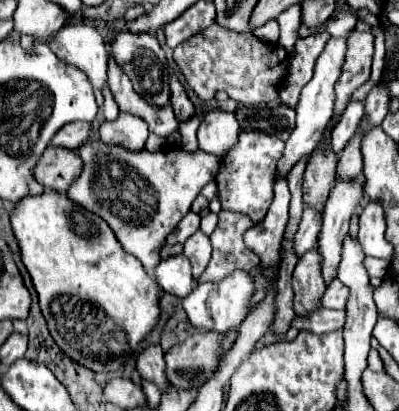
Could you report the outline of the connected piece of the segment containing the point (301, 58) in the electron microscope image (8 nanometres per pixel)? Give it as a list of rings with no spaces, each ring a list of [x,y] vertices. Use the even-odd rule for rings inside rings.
[[[321,32],[321,34],[313,34],[313,36],[297,40],[297,44],[291,52],[291,58],[289,58],[287,80],[283,82],[283,88],[279,92],[281,100],[287,106],[295,108],[303,86],[313,76],[313,64],[319,58],[319,52],[323,52],[323,44],[327,44],[329,38],[331,38],[331,34]]]

